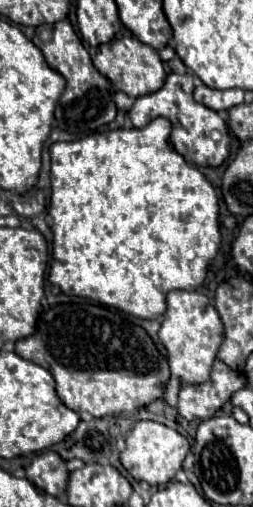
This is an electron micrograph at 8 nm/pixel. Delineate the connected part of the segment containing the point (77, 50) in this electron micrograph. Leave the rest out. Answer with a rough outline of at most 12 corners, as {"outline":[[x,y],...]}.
{"outline":[[69,21],[43,23],[33,43],[67,81],[57,127],[85,137],[117,107]]}

